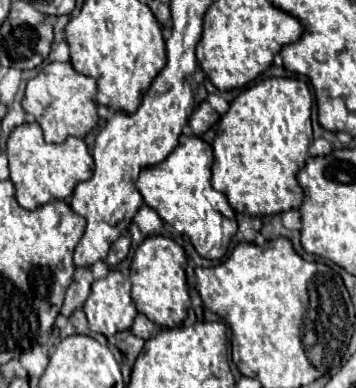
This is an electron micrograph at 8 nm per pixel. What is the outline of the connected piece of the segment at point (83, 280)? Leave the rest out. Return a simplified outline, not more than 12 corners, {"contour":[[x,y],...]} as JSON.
{"contour":[[76,268],[62,316],[80,310],[90,294],[90,268]]}

